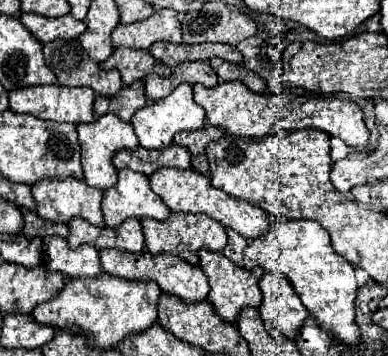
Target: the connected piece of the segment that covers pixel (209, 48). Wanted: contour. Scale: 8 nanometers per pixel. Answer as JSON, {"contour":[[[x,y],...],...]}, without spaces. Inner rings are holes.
{"contour":[[[155,42],[149,52],[159,58],[163,64],[167,64],[171,70],[177,68],[183,62],[193,60],[209,60],[211,56],[217,56],[221,60],[229,60],[231,64],[241,64],[243,56],[227,44],[171,44],[171,42]]]}

